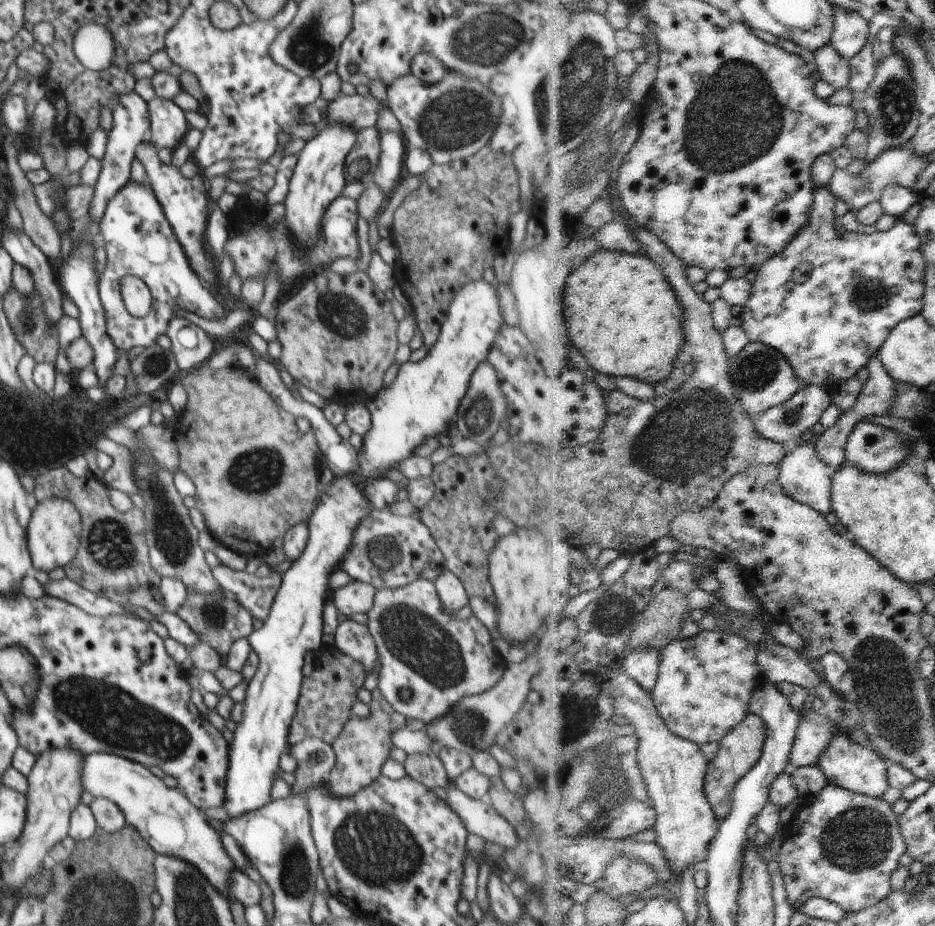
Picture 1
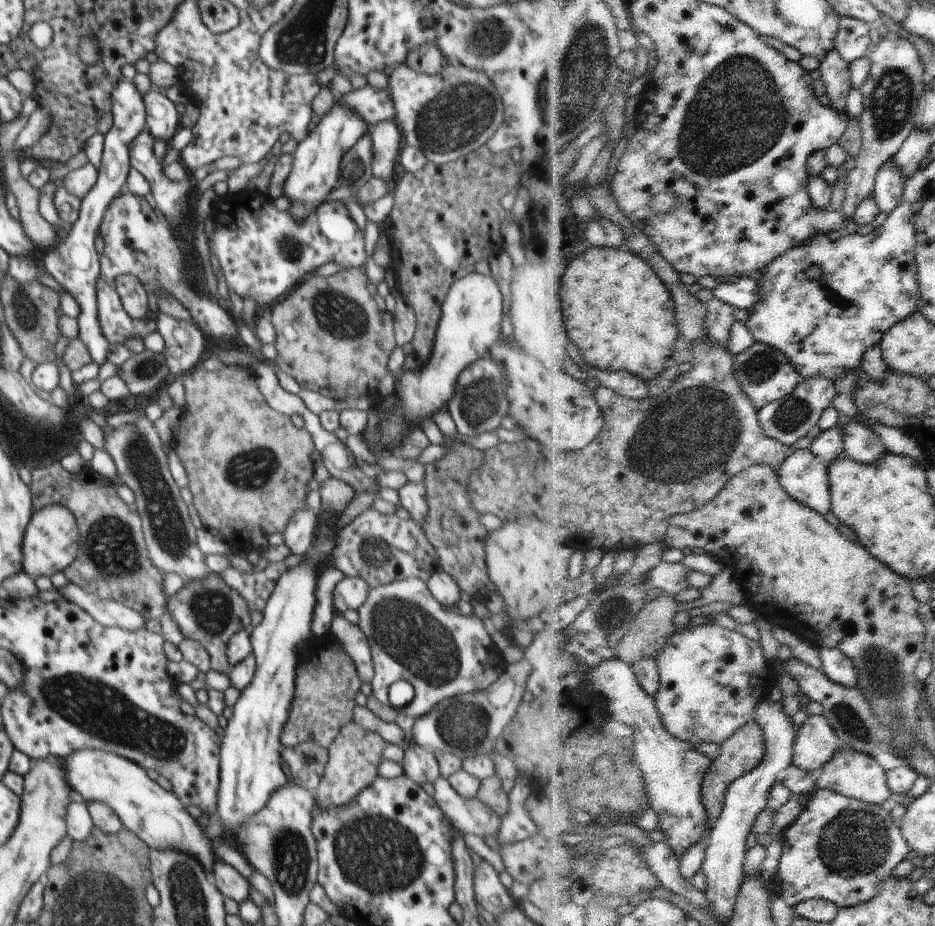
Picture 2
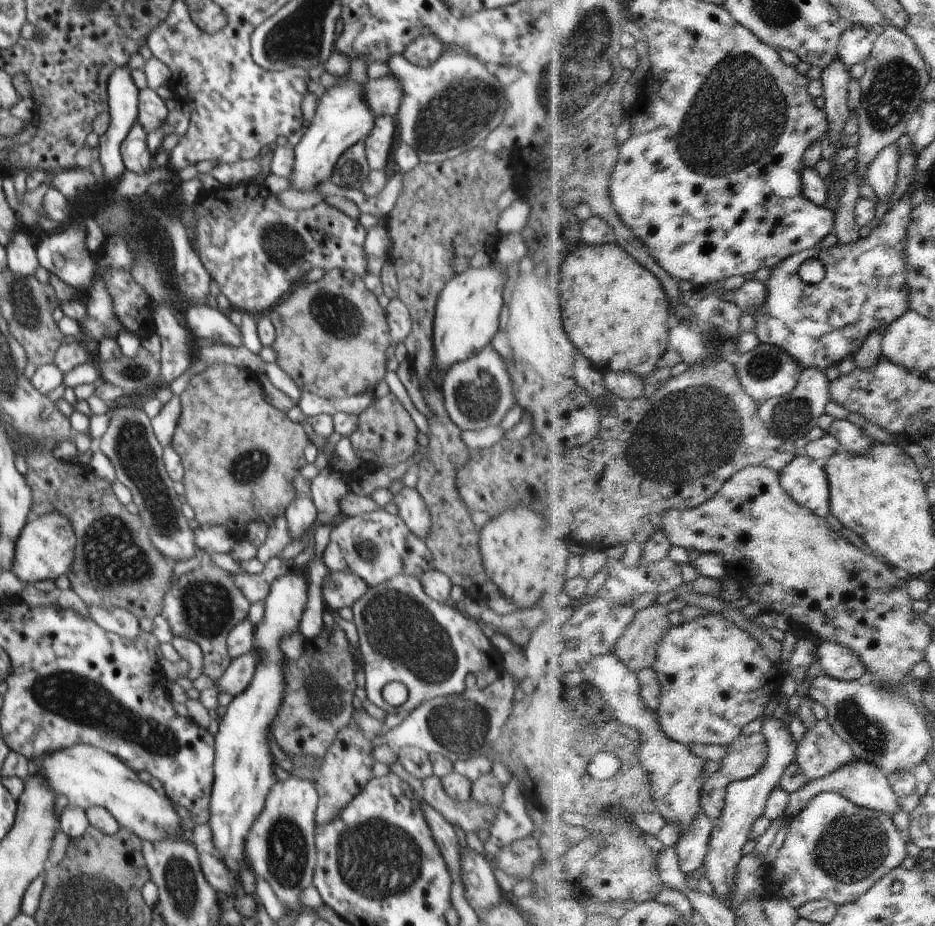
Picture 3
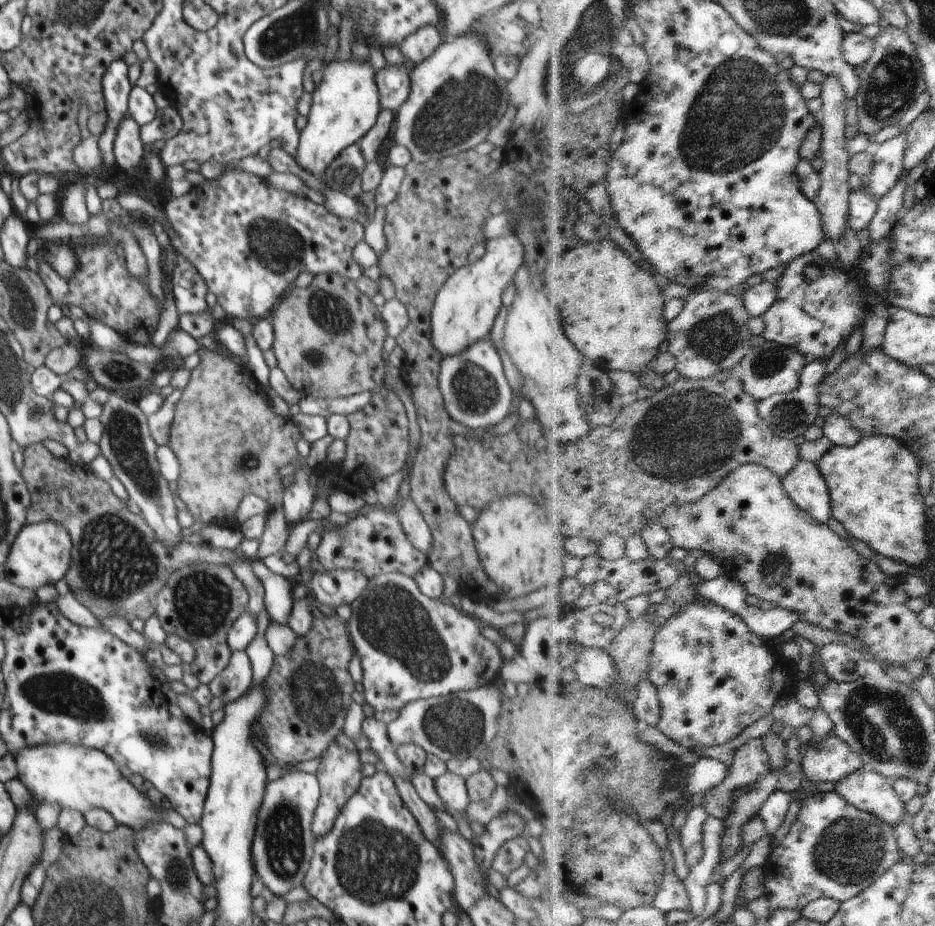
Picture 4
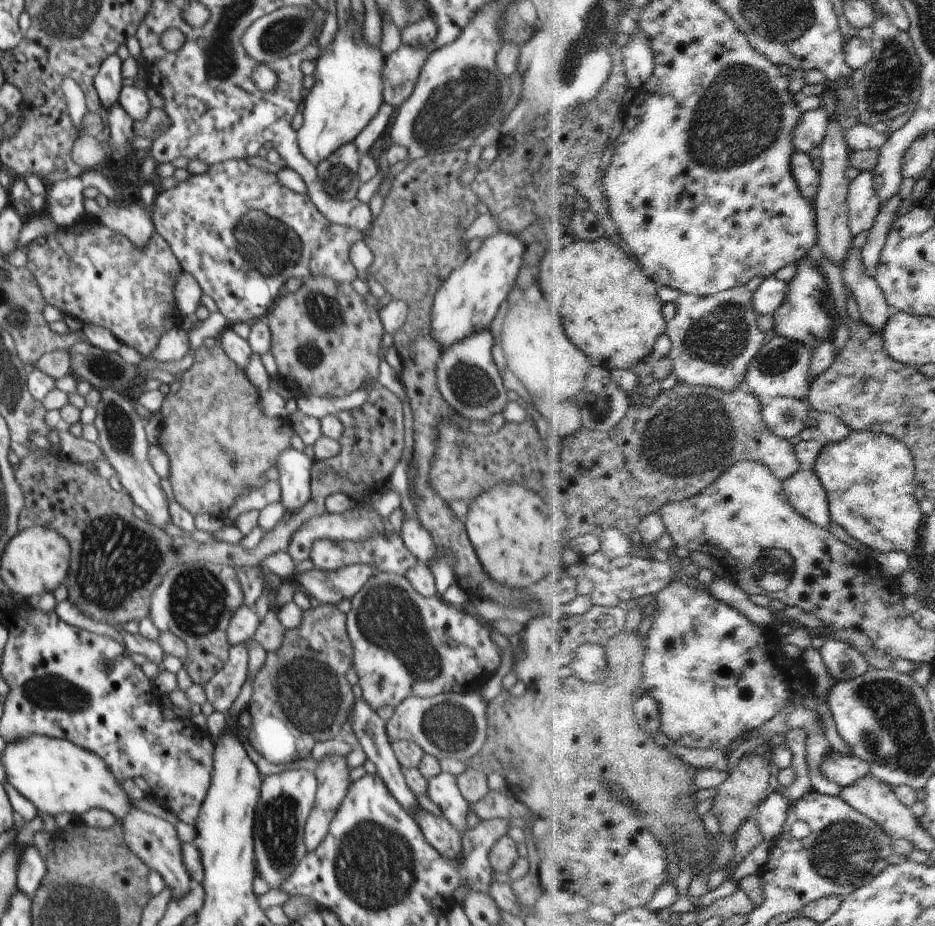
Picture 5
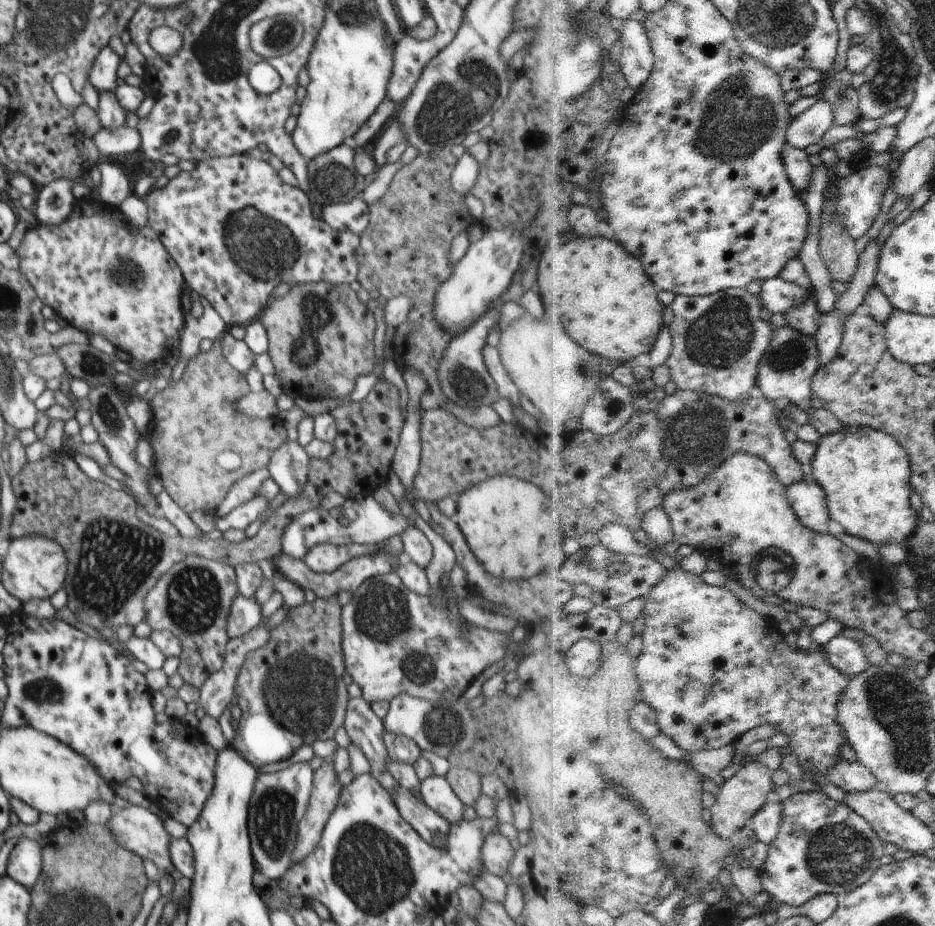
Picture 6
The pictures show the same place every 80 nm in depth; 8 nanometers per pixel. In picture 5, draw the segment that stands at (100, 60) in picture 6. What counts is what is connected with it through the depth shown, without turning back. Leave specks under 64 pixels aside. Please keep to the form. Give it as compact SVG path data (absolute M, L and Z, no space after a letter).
M110 54L102 64L98 74L94 76L94 88L103 107L108 110L110 106L119 104L120 90L122 90L122 66L124 62L117 54Z

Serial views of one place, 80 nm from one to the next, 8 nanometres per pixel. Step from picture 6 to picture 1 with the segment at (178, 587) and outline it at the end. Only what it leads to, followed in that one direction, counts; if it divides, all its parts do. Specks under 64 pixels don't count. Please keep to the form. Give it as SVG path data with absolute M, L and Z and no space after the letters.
M222 590L216 593L187 593L186 600L177 614L187 622L196 634L200 635L201 641L207 642L223 658L221 664L226 665L229 648L235 640L247 639L254 631L251 612L246 610L234 595Z

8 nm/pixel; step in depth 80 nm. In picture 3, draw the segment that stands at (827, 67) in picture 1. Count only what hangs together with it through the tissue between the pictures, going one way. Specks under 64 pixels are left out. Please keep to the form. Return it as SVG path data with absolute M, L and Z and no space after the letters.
M841 58L836 59L832 64L823 70L823 81L825 82L826 110L829 112L831 120L831 134L823 142L824 148L835 146L837 150L844 148L840 144L840 134L846 128L848 120L852 116L850 110L850 82L852 82L852 72L850 67Z

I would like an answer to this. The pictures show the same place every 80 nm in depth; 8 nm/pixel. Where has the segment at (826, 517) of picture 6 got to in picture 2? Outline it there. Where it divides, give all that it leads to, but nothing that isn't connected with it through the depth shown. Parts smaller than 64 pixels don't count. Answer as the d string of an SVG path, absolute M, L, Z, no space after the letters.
M811 447L792 452L779 469L779 477L795 499L824 516L833 510L830 466Z

